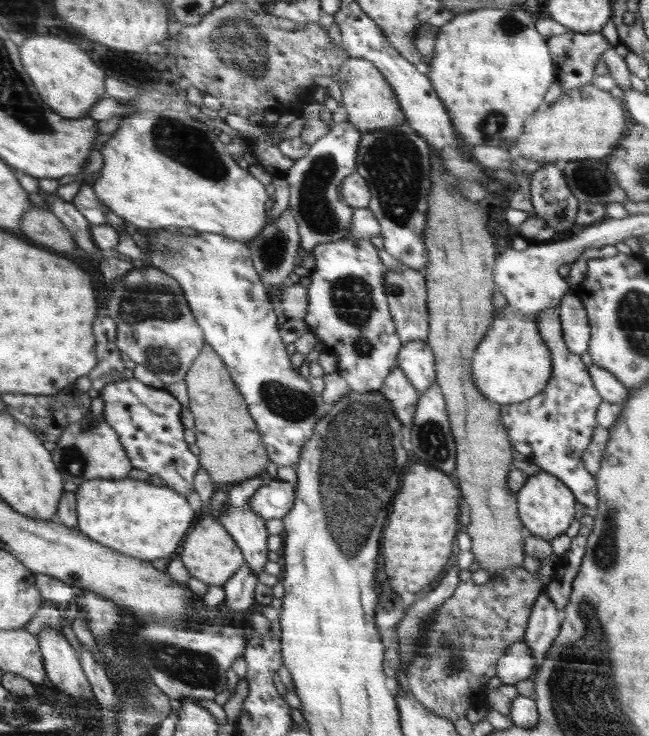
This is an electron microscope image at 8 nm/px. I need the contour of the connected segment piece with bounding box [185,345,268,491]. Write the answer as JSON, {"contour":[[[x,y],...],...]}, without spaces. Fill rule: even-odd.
{"contour":[[[206,345],[195,364],[192,364],[191,368],[187,370],[187,377],[185,378],[189,394],[189,408],[195,418],[193,429],[196,446],[200,449],[200,462],[203,463],[204,470],[210,474],[216,490],[220,491],[225,491],[229,486],[235,486],[240,482],[248,482],[252,478],[259,477],[268,464],[267,448],[264,448],[263,440],[260,440],[258,424],[251,417],[250,407],[227,367],[220,355],[210,345]]]}

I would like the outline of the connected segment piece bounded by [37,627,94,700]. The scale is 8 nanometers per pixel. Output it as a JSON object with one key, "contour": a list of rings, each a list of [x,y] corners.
{"contour":[[[48,627],[37,636],[45,656],[49,678],[58,690],[76,700],[94,697],[91,684],[86,678],[65,631]]]}

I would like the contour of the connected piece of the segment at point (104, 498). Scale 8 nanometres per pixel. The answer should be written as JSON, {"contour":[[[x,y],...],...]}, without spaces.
{"contour":[[[92,479],[78,486],[76,499],[77,527],[83,534],[143,561],[166,558],[176,552],[194,520],[194,510],[186,496],[156,480]]]}

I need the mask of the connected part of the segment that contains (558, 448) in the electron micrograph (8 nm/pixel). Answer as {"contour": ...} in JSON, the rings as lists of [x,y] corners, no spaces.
{"contour":[[[559,307],[543,312],[535,318],[535,322],[538,334],[542,336],[554,360],[554,374],[544,390],[532,396],[530,401],[503,405],[502,423],[511,438],[512,447],[526,458],[526,462],[532,462],[539,466],[541,471],[562,480],[575,492],[575,499],[584,507],[596,508],[596,478],[586,470],[582,453],[591,444],[595,430],[599,427],[597,414],[600,404],[603,404],[603,398],[594,388],[594,380],[590,380],[586,364],[570,350],[563,338]]]}

